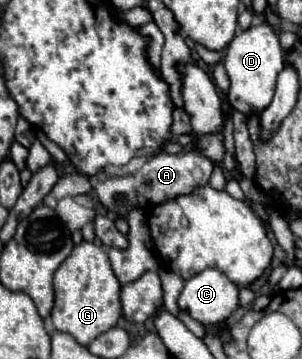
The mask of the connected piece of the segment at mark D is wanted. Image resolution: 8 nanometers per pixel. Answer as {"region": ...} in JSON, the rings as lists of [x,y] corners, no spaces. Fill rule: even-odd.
{"region":[[[269,24],[251,26],[249,30],[235,34],[235,38],[227,48],[223,64],[231,80],[231,88],[229,88],[231,106],[245,116],[259,114],[271,104],[275,94],[277,74],[283,70],[283,50],[279,44],[279,36]]]}

